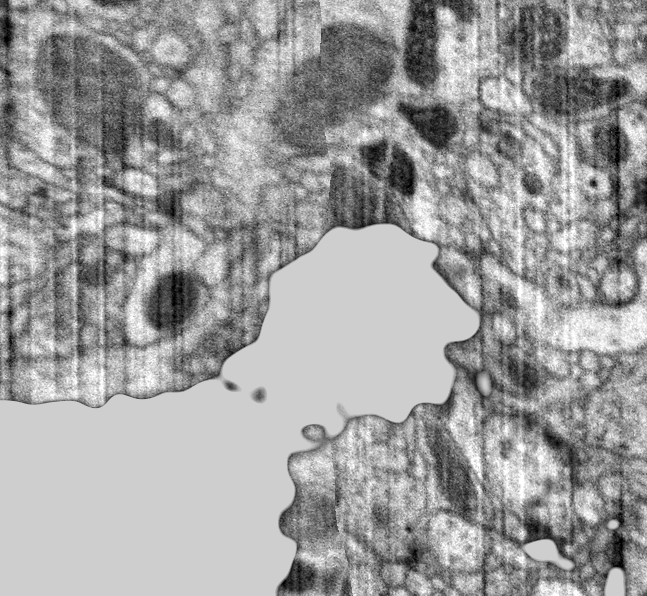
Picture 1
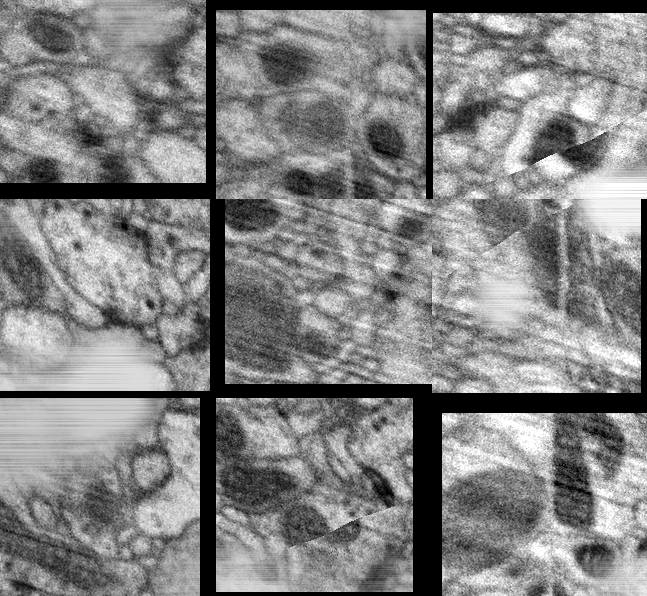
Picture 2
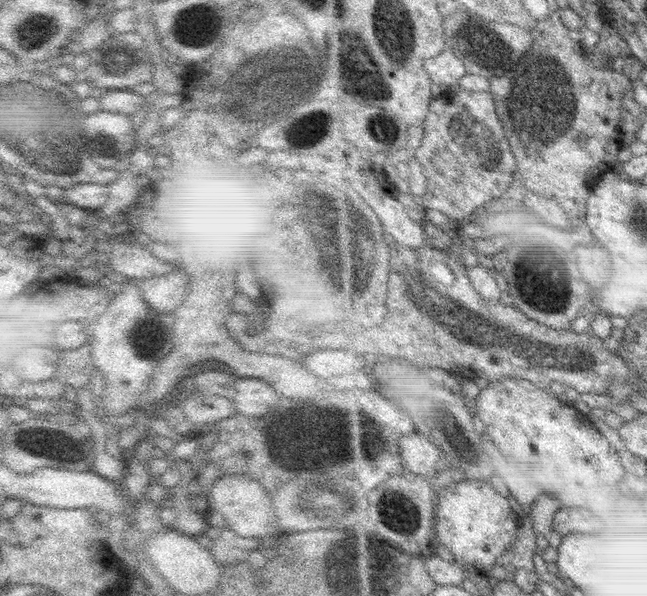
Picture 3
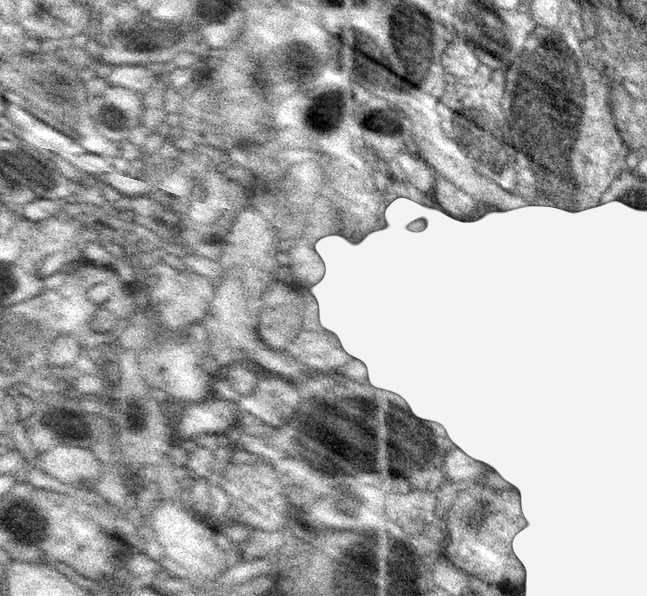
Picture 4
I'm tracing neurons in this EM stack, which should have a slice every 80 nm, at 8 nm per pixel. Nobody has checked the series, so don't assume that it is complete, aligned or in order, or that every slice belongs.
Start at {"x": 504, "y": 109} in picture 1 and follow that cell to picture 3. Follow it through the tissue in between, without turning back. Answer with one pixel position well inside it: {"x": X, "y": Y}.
{"x": 447, "y": 69}

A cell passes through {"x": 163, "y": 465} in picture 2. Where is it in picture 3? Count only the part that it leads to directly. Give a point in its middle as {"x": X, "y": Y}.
{"x": 596, "y": 263}

